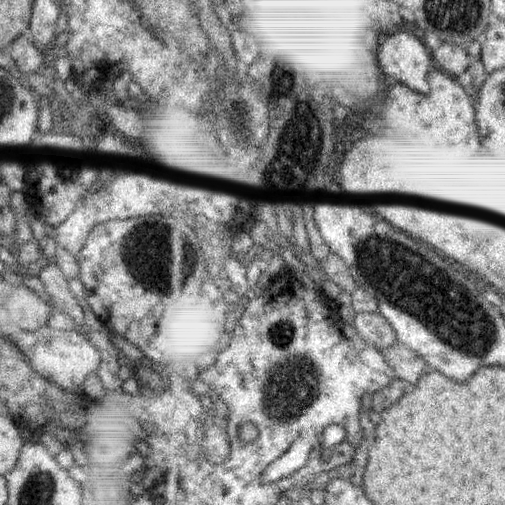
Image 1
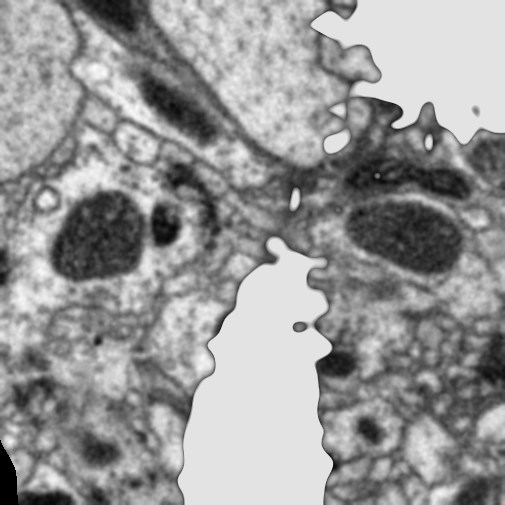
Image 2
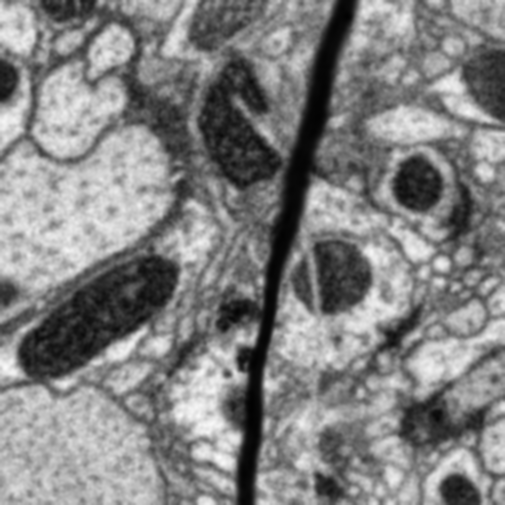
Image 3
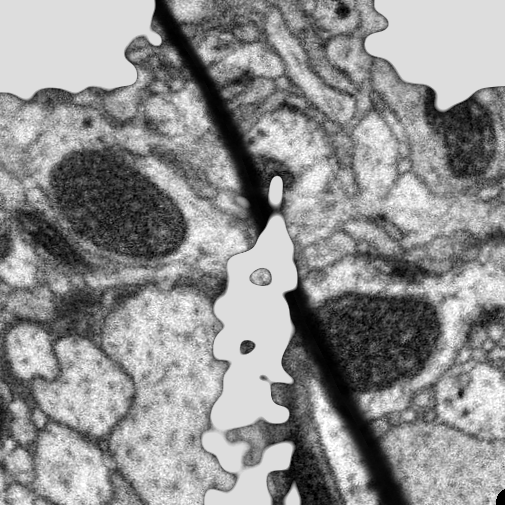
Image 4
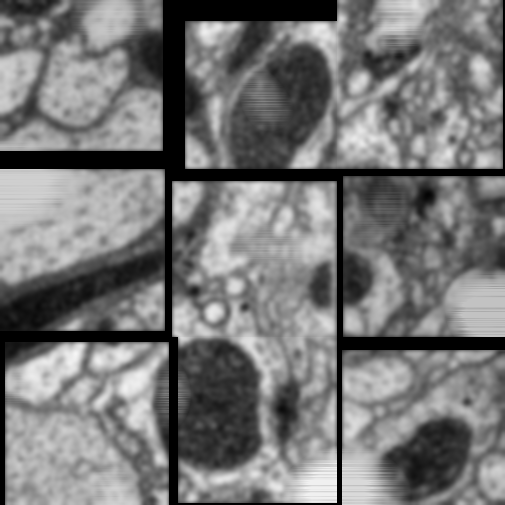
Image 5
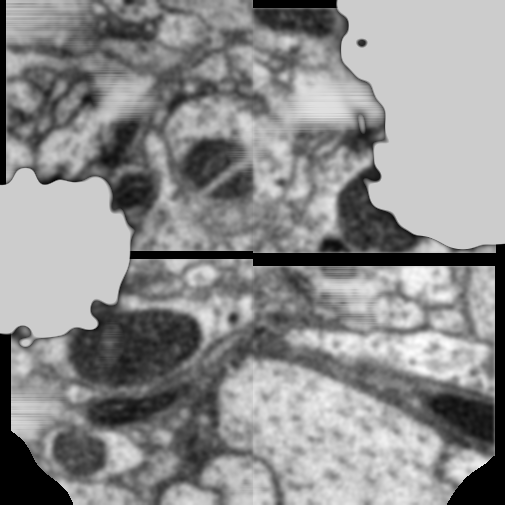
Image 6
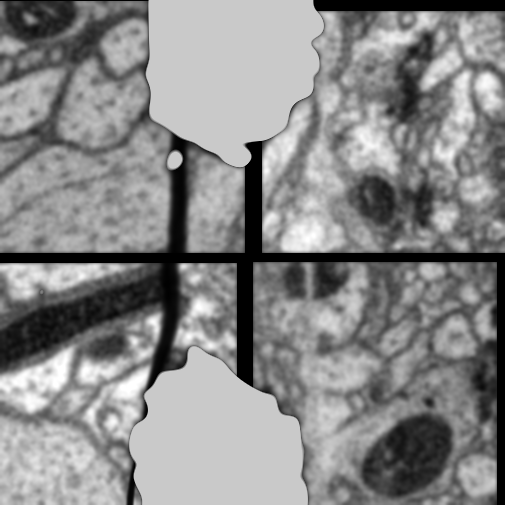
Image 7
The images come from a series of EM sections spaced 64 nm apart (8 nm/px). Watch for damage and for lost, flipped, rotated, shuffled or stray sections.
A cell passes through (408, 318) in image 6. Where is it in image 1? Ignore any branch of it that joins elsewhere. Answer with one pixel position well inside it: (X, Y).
(371, 328)

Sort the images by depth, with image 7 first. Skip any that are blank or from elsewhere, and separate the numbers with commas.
7, 5, 4, 6, 2, 1, 3

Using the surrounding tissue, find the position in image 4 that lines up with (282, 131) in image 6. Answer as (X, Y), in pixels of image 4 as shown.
(357, 203)

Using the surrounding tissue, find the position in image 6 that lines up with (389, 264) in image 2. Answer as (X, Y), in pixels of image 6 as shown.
(136, 312)

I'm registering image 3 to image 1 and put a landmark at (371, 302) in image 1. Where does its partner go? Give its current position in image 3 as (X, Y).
(156, 321)

